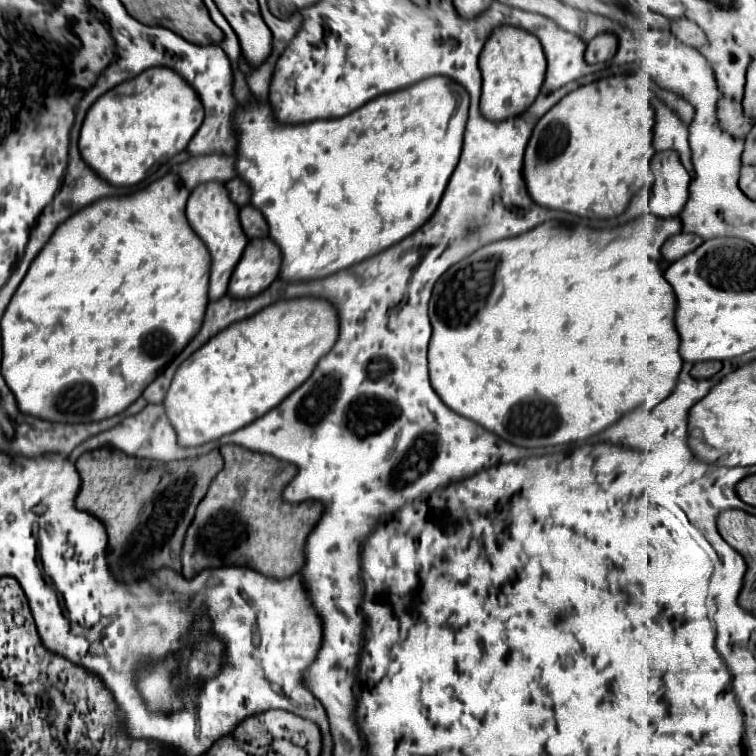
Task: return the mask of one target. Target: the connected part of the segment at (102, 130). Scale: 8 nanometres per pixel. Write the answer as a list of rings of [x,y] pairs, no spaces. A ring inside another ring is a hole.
[[[151,67],[101,95],[85,115],[79,151],[83,161],[107,183],[131,187],[141,183],[153,165],[181,153],[203,121],[197,93],[171,69]]]

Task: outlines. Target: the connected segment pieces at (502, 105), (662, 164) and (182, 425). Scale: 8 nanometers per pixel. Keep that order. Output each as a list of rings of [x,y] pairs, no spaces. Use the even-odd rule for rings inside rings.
[[[499,27],[487,39],[479,57],[479,67],[483,73],[481,115],[489,121],[515,119],[531,107],[541,91],[545,79],[545,53],[535,35],[515,27]]]
[[[675,151],[657,153],[651,161],[653,171],[653,185],[647,195],[649,211],[659,219],[671,219],[679,215],[689,199],[689,173],[679,161]]]
[[[289,299],[273,303],[263,311],[227,327],[211,341],[207,341],[199,351],[185,359],[163,399],[165,415],[177,433],[177,443],[181,447],[201,447],[211,441],[219,441],[223,435],[231,435],[255,419],[263,417],[267,411],[275,409],[291,391],[309,379],[317,361],[329,353],[337,341],[337,315],[327,301],[321,299]]]

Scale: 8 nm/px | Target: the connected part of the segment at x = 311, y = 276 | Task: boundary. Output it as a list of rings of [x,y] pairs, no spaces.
[[[429,77],[407,89],[379,95],[379,97],[371,99],[369,103],[365,103],[363,107],[359,107],[357,111],[353,111],[345,117],[339,117],[339,119],[321,119],[321,121],[309,121],[309,123],[299,123],[299,125],[279,123],[273,115],[273,107],[269,101],[263,101],[263,103],[255,101],[255,103],[241,105],[233,115],[233,131],[237,135],[235,171],[251,189],[251,205],[263,213],[263,217],[267,219],[267,225],[269,225],[269,237],[281,249],[279,277],[285,283],[307,283],[307,281],[317,281],[317,279],[335,275],[347,267],[353,267],[355,263],[365,261],[367,257],[379,255],[381,251],[385,251],[391,245],[409,237],[415,229],[423,227],[429,221],[429,217],[435,213],[435,209],[441,201],[441,195],[447,187],[447,181],[449,181],[453,169],[457,167],[461,145],[463,145],[467,109],[469,109],[467,91],[447,77]]]

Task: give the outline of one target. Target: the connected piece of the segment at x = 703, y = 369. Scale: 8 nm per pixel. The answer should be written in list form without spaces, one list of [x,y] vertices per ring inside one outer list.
[[[719,361],[695,363],[693,369],[691,369],[691,375],[693,375],[695,379],[709,379],[709,377],[713,377],[719,369],[721,369],[721,363],[719,363]]]

